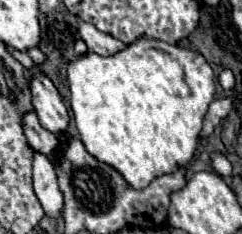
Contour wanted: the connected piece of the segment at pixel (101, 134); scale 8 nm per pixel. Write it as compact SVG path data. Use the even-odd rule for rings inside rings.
M137 40L129 44L125 52L107 58L89 52L69 64L67 80L71 90L69 104L87 152L99 162L115 168L135 190L143 190L155 178L171 174L189 164L199 144L203 118L215 96L213 68L199 52L169 44L167 52L163 52L157 50L149 40Z

